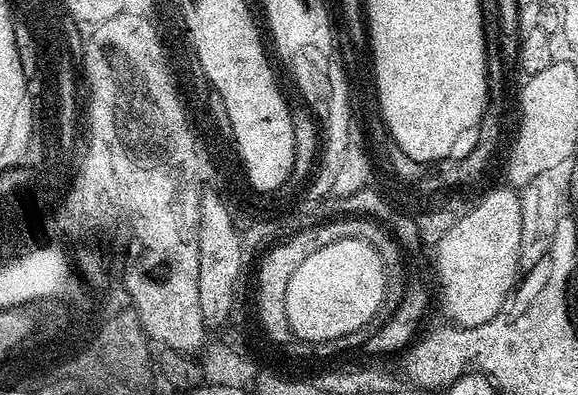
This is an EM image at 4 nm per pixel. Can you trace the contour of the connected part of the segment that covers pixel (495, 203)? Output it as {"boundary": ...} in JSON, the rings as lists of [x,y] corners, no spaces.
{"boundary":[[[510,187],[502,191],[490,191],[489,199],[480,197],[479,202],[471,210],[471,214],[461,221],[461,224],[449,233],[441,244],[441,258],[435,262],[437,276],[441,279],[441,304],[445,312],[450,316],[454,325],[462,328],[479,326],[483,322],[491,322],[495,314],[503,306],[503,302],[510,299],[509,291],[517,280],[517,268],[521,263],[521,236],[518,229],[521,223],[518,221],[517,203],[521,201],[520,195]]]}

